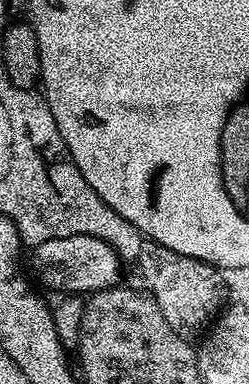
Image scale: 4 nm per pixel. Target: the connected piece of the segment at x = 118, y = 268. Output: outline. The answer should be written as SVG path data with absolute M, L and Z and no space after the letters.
M72 234L71 237L50 238L37 244L32 267L37 279L48 289L64 293L91 295L121 284L123 260L106 240L90 234Z

